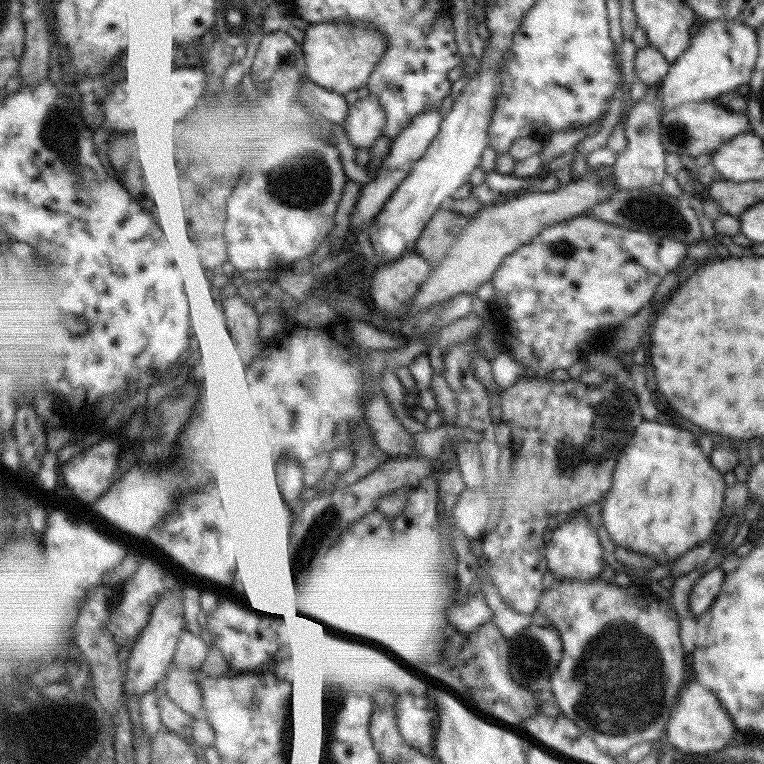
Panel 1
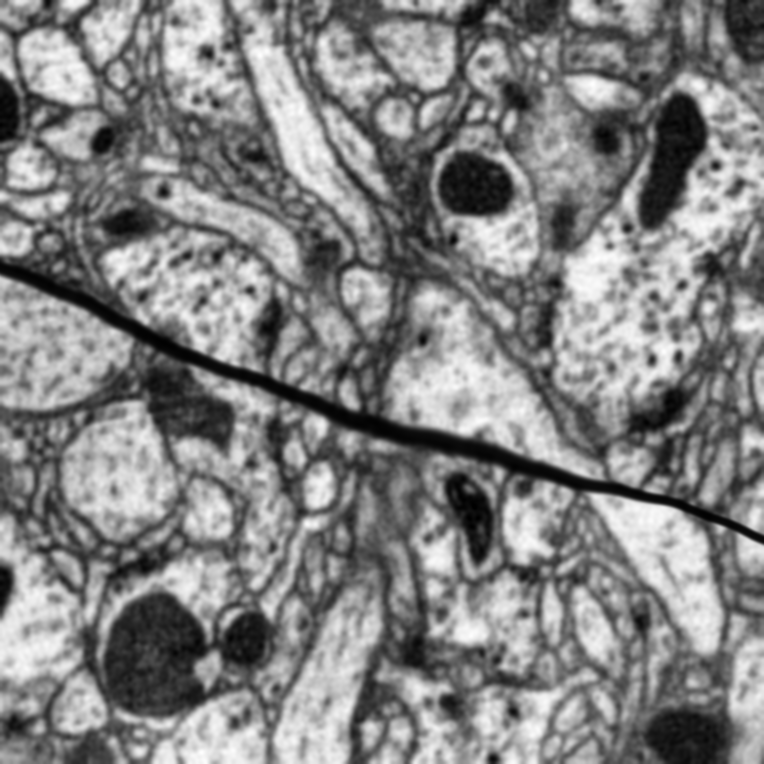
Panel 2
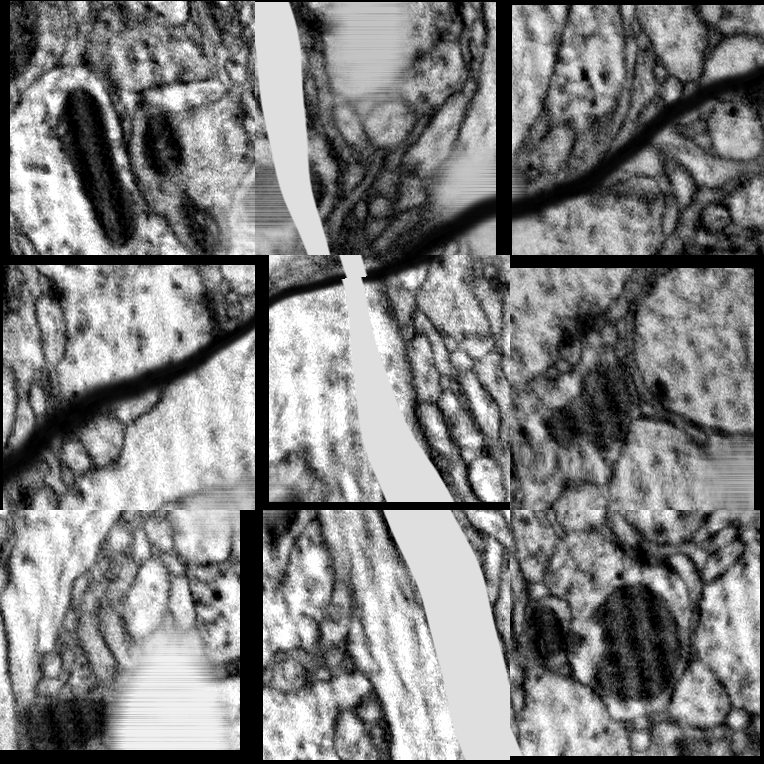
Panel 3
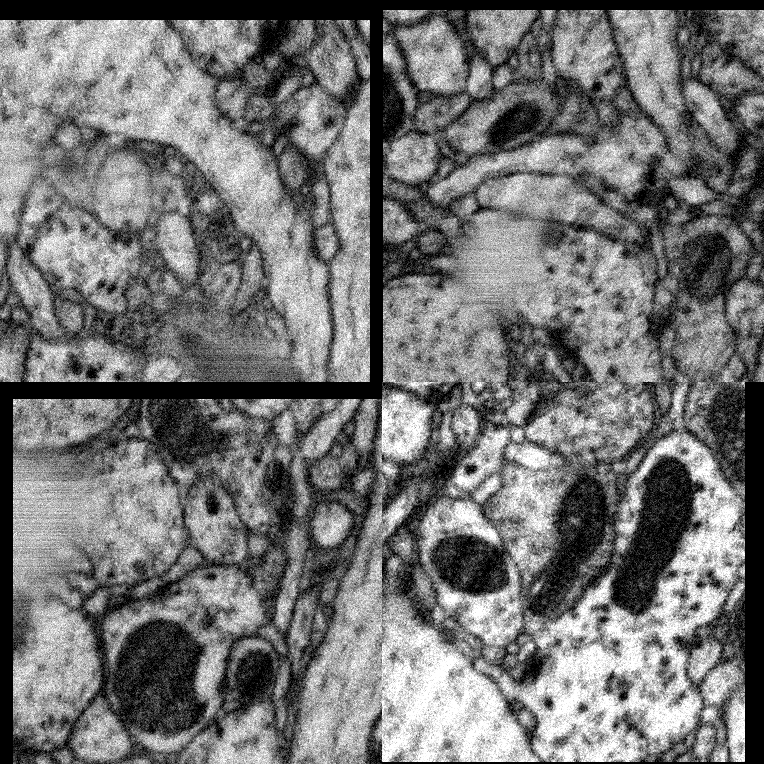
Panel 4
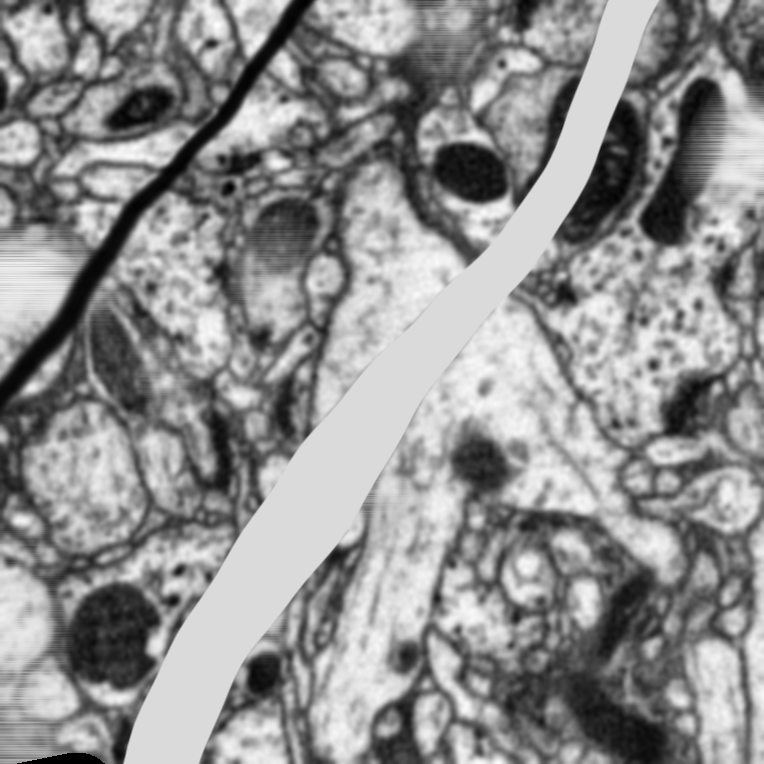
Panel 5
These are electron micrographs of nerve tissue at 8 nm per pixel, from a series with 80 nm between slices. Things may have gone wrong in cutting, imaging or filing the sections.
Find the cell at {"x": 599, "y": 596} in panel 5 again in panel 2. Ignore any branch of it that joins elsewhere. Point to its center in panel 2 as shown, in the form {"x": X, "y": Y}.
{"x": 602, "y": 646}

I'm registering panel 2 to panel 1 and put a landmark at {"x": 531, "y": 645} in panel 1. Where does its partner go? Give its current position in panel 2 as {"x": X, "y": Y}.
{"x": 245, "y": 624}

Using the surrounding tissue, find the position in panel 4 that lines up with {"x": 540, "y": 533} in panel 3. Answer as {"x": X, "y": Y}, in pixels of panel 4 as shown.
{"x": 260, "y": 574}

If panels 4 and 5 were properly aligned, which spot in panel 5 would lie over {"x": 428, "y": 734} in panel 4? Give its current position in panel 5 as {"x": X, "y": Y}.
{"x": 461, "y": 362}

